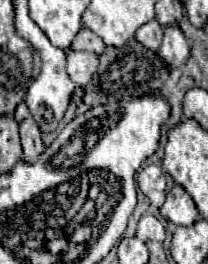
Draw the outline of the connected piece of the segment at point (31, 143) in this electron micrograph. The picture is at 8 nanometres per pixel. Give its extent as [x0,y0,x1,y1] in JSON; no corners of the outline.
[20,116,46,162]

